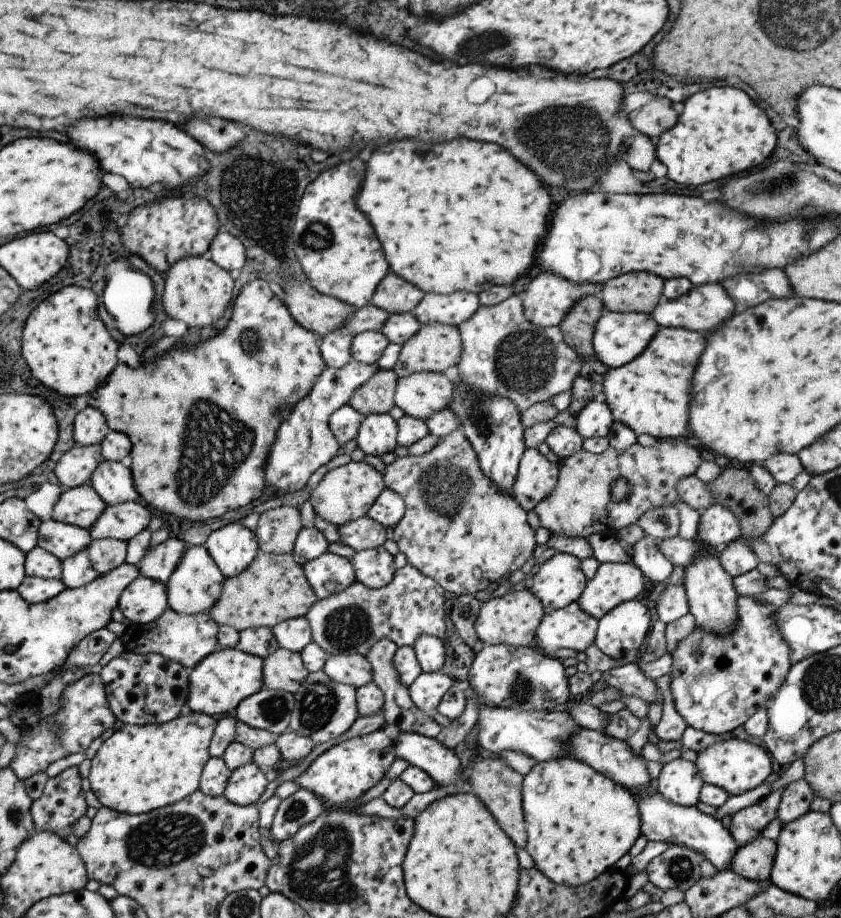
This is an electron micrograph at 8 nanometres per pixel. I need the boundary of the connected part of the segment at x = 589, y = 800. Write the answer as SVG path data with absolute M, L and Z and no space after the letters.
M569 757L537 761L523 775L520 793L526 828L524 849L529 853L534 867L555 884L568 887L587 884L612 868L641 835L638 804L633 794L584 762Z

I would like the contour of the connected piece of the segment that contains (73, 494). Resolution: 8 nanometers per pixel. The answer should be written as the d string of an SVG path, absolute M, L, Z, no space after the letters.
M89 484L62 489L53 516L55 521L90 529L106 504Z

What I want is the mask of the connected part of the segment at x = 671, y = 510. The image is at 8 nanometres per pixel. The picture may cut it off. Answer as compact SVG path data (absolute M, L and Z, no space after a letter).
M667 505L666 507L645 511L635 523L641 530L644 530L645 536L658 540L677 535L680 522L677 509L673 505Z

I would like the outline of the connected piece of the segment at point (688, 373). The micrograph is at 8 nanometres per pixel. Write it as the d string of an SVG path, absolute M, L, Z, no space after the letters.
M659 327L645 350L631 362L617 368L609 368L604 374L602 392L614 421L628 426L636 435L648 434L653 438L676 439L688 433L688 408L692 376L699 355L705 348L705 336L683 327Z

